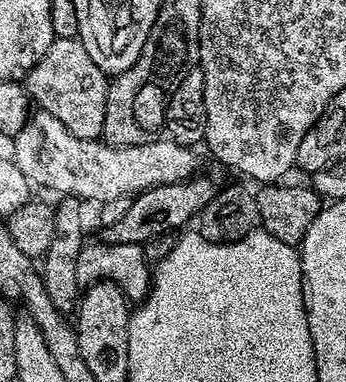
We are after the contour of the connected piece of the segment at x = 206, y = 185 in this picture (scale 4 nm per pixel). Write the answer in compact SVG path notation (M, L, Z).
M194 175L179 183L163 183L159 187L144 189L141 193L136 194L130 200L127 212L116 223L104 226L105 244L131 243L142 246L145 241L154 238L155 235L184 230L186 228L184 225L192 217L194 220L200 214L201 209L207 207L207 203L211 203L211 199L219 188L218 182L215 183L211 178L201 176Z

